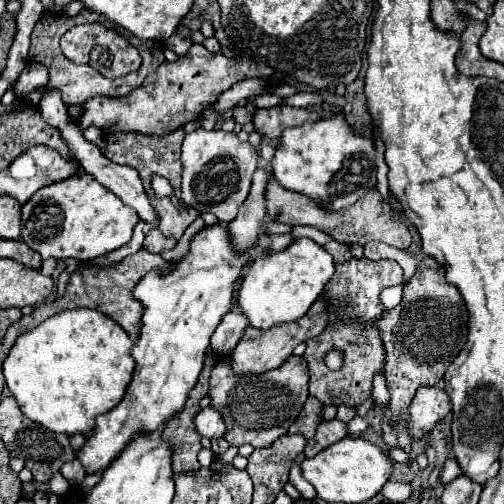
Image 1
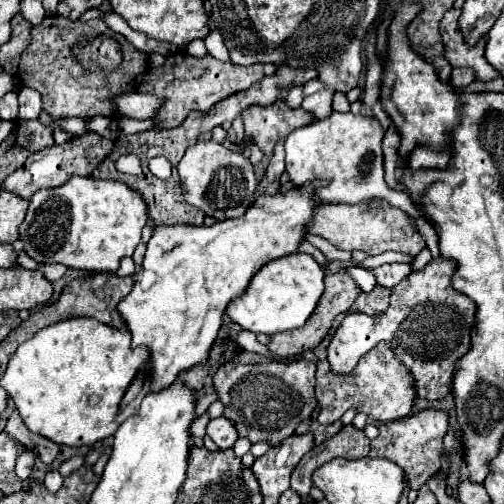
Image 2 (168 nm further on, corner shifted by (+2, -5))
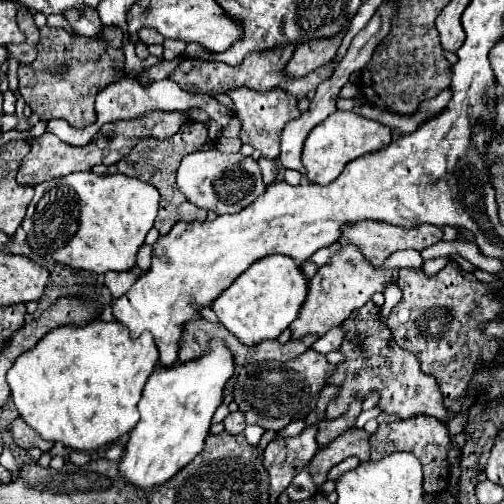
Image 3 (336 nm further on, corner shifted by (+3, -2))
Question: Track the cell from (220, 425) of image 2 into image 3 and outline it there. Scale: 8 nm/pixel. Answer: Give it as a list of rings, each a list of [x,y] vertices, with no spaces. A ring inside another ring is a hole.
[[[230,412],[226,418],[224,418],[224,430],[228,432],[228,434],[242,434],[244,432],[244,426],[246,426],[246,422],[244,422],[244,414],[242,412]]]

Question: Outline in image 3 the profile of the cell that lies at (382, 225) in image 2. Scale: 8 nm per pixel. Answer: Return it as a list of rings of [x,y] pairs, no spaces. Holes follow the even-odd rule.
[[[356,222],[350,226],[342,226],[342,240],[346,244],[356,244],[358,250],[368,258],[368,262],[372,262],[374,266],[380,266],[392,252],[396,250],[424,250],[432,244],[436,244],[442,238],[442,230],[438,226],[430,226],[430,224],[422,224],[422,226],[414,226],[412,230],[406,230],[404,226],[390,226],[386,222]]]

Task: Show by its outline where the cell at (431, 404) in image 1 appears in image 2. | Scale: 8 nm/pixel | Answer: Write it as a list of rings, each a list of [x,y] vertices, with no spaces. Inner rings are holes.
[[[425,409],[419,413],[413,413],[411,417],[405,417],[405,421],[393,421],[379,425],[379,437],[371,441],[369,457],[387,457],[403,467],[407,473],[409,487],[413,491],[419,491],[431,475],[435,475],[441,467],[441,449],[443,449],[443,437],[447,435],[449,417],[445,411],[437,409]]]

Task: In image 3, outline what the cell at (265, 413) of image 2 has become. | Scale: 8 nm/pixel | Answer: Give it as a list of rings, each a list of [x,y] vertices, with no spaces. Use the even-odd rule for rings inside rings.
[[[308,350],[296,362],[290,364],[276,364],[276,362],[250,362],[242,366],[232,398],[238,404],[238,410],[246,416],[246,424],[258,424],[264,430],[282,430],[292,420],[304,418],[314,410],[318,402],[318,392],[324,388],[326,378],[334,372],[334,366],[326,362],[326,358],[314,350]],[[298,388],[298,392],[294,390]]]

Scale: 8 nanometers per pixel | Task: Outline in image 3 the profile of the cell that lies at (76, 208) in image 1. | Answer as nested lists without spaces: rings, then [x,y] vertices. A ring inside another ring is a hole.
[[[74,172],[34,186],[34,198],[22,228],[28,246],[38,256],[50,256],[70,268],[98,274],[108,270],[124,272],[134,266],[136,252],[158,216],[158,200],[158,190],[138,178]]]

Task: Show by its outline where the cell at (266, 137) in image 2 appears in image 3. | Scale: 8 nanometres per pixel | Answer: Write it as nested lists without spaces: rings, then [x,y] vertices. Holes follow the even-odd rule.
[[[236,88],[236,90],[230,90],[228,96],[234,100],[238,118],[242,122],[240,140],[244,144],[250,144],[256,150],[260,150],[264,158],[276,158],[280,152],[279,137],[282,126],[300,116],[298,100],[290,94],[286,94],[282,88],[272,88],[266,92],[256,92],[250,88]]]

